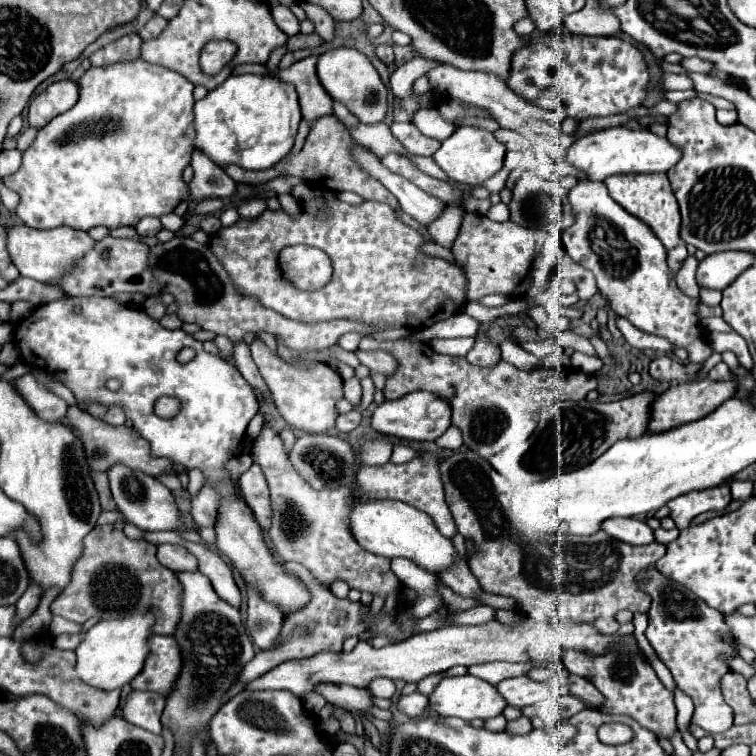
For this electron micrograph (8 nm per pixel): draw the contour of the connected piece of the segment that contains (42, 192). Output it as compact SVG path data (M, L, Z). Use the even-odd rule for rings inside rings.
M144 59L118 61L118 63L112 63L112 65L104 65L104 67L90 67L80 77L78 83L80 83L80 89L82 89L80 91L80 101L70 111L54 117L48 125L44 125L38 131L36 141L24 151L24 159L22 159L20 169L14 175L2 179L8 189L12 189L12 191L16 191L20 195L20 203L16 207L16 215L28 227L36 227L36 229L52 229L52 227L66 225L66 227L72 227L72 229L88 231L90 227L96 227L96 225L104 225L108 229L136 227L136 223L146 215L162 217L166 213L172 213L180 201L186 201L190 197L190 189L188 189L188 183L182 179L182 171L190 163L190 157L192 157L192 151L194 151L194 139L192 139L194 137L194 113L192 113L192 107L194 107L194 97L192 97L194 85L188 79L184 79L180 73L170 71L170 69L162 67L162 65L146 63ZM68 133L82 133L82 135L76 135L76 137L68 139Z

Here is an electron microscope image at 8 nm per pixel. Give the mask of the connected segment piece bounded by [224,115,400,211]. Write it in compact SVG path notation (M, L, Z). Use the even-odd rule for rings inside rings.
M328 115L328 117L320 117L318 121L312 123L310 135L306 137L306 143L304 143L304 147L298 155L284 157L278 165L274 165L266 171L244 171L242 167L236 167L236 165L224 165L224 171L234 181L244 181L244 183L264 183L264 181L270 181L270 179L282 175L282 173L296 175L296 177L302 177L306 181L320 181L336 193L338 191L354 191L364 199L374 199L374 201L388 203L394 211L398 211L400 205L398 205L396 197L392 197L392 193L388 193L388 189L384 189L384 185L378 179L374 179L364 169L360 169L362 165L352 155L354 145L356 145L356 141L352 139L350 131L334 115Z

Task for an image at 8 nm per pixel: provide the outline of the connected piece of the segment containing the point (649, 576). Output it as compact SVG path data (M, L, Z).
M656 569L638 573L640 587L652 597L652 607L648 611L648 629L646 637L650 645L656 649L662 663L670 669L676 685L688 693L694 701L692 723L700 725L706 733L722 733L730 729L734 713L732 707L724 701L720 679L730 671L728 659L736 657L738 651L734 647L736 639L730 633L724 613L704 605L690 589L660 577Z

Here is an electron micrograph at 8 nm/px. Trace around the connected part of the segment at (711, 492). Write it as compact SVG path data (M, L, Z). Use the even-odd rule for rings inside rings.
M718 485L710 489L686 493L684 497L676 497L676 501L668 503L670 517L674 519L678 529L686 529L694 517L706 511L724 511L730 503L728 485Z

